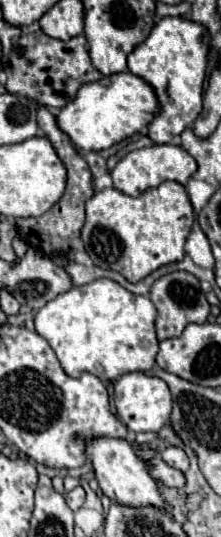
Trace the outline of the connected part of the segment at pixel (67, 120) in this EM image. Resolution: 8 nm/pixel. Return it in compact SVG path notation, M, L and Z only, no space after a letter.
M121 71L81 85L75 99L57 113L57 125L77 149L101 151L145 129L153 119L153 113L157 113L153 89L149 89L141 77L129 71Z

